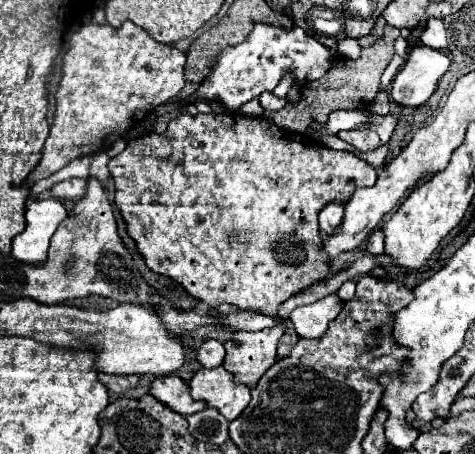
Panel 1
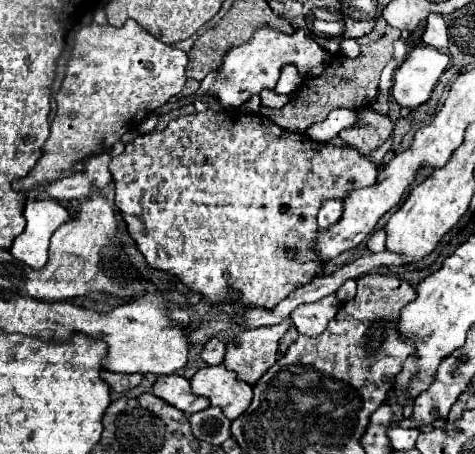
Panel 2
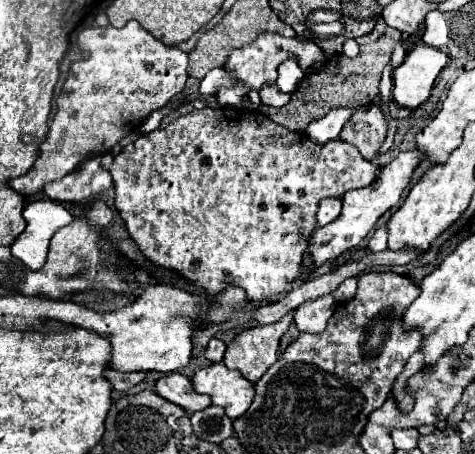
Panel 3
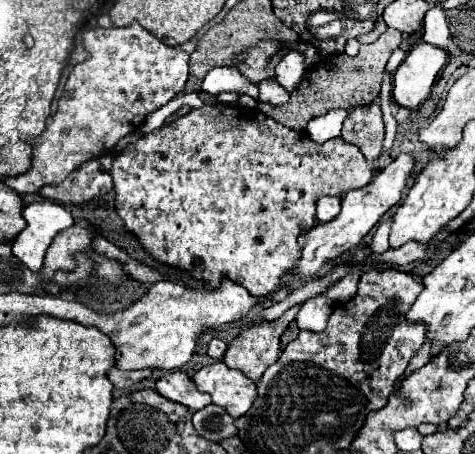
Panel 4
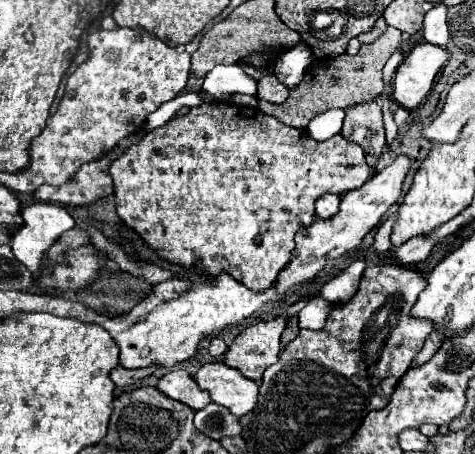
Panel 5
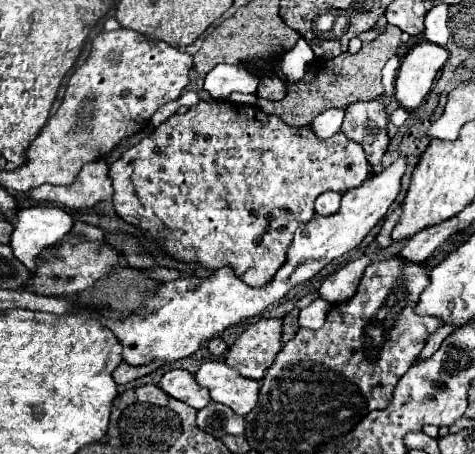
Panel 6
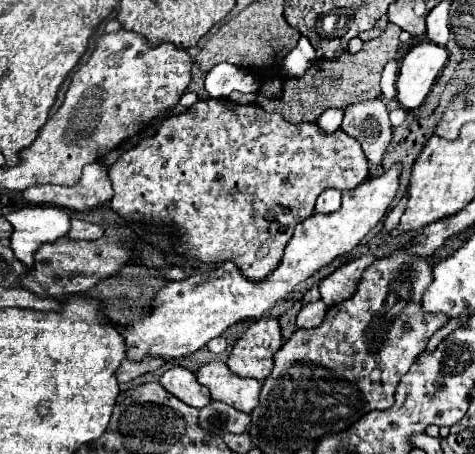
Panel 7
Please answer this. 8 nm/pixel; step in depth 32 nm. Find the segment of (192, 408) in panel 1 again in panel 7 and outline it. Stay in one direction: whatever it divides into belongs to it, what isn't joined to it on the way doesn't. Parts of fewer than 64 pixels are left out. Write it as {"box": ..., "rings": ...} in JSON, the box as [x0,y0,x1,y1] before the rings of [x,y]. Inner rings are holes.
{"box":[160,366,212,408],"rings":[[[176,366],[168,372],[164,372],[164,376],[160,378],[160,384],[170,394],[174,394],[176,398],[180,398],[182,402],[186,402],[188,406],[194,406],[194,408],[204,408],[212,400],[208,388],[198,384],[196,376],[182,366]]]}

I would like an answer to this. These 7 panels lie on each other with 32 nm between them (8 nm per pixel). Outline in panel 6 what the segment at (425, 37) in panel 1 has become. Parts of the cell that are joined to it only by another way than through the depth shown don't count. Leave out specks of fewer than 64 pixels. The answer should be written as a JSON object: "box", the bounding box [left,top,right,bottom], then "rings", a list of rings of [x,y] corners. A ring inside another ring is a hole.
{"box":[424,4,450,46],"rings":[[[438,4],[426,14],[426,30],[424,36],[432,44],[446,46],[450,30],[448,30],[448,4]]]}

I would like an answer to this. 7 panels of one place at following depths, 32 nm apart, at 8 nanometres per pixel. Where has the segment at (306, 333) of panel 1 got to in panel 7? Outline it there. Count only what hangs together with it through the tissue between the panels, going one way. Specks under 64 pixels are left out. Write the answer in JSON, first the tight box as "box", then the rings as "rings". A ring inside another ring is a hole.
{"box":[296,300,328,328],"rings":[[[324,300],[318,302],[310,302],[306,306],[302,306],[302,310],[296,316],[296,326],[298,328],[316,328],[322,324],[324,314],[326,314],[328,306],[324,304]]]}

